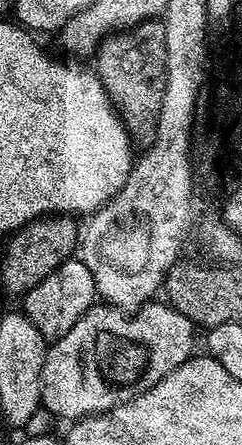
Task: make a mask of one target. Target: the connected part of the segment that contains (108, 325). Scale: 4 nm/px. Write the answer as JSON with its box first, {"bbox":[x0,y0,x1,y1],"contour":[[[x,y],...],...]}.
{"bbox":[40,300,198,420],"contour":[[[153,300],[148,305],[141,306],[139,310],[131,312],[107,304],[92,306],[86,312],[86,316],[82,316],[82,320],[78,320],[78,324],[74,324],[74,328],[66,332],[66,336],[47,347],[40,381],[43,409],[50,411],[57,419],[79,420],[126,404],[142,392],[154,388],[158,380],[170,376],[174,368],[193,357],[196,334],[198,330],[192,321],[164,300]]]}

